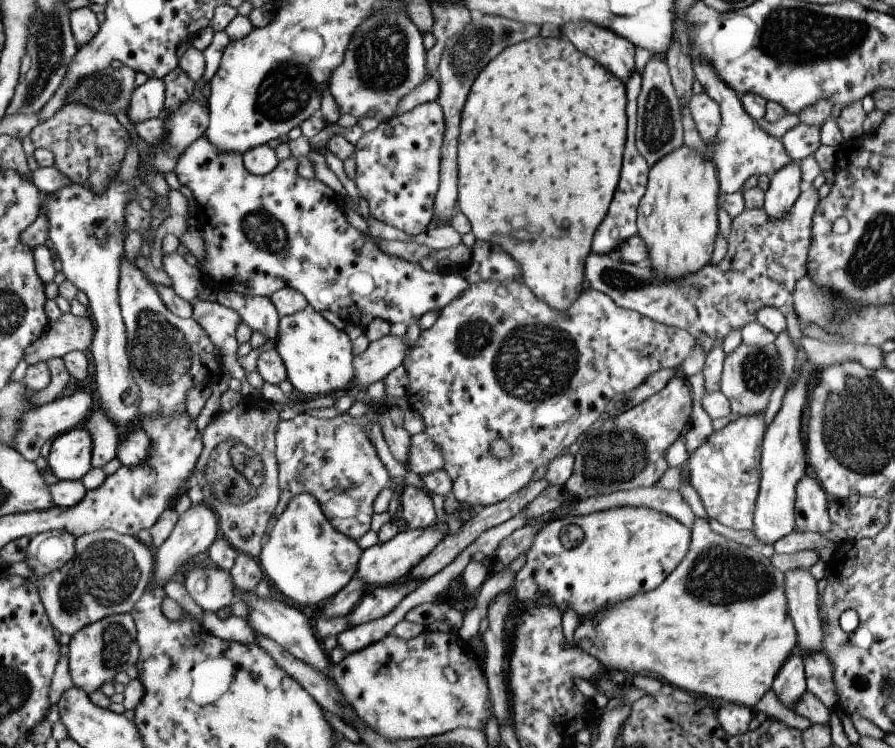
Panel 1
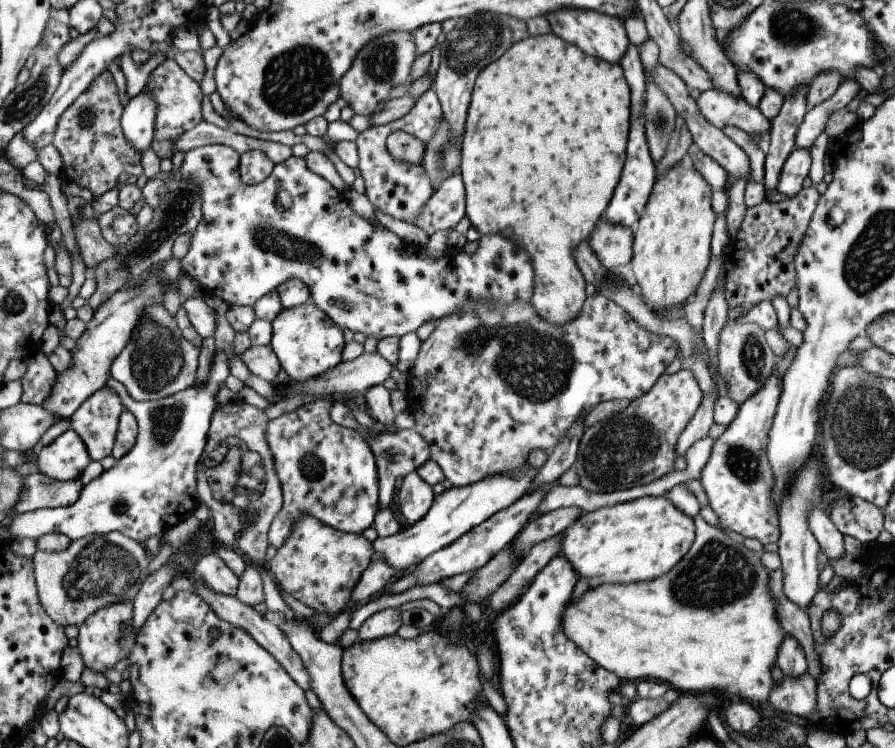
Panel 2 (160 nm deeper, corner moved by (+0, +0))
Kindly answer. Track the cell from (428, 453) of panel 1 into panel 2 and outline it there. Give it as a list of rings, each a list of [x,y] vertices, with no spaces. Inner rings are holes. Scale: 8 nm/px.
[[[397,429],[395,432],[382,431],[377,436],[362,435],[363,440],[371,450],[377,468],[378,481],[378,507],[388,508],[393,500],[393,489],[397,478],[404,478],[413,473],[421,464],[430,459],[429,446],[427,442],[414,429]]]

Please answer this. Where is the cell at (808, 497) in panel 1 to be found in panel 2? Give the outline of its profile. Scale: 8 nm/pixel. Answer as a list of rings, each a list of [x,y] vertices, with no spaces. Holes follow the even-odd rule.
[[[821,505],[815,507],[807,517],[808,527],[815,537],[818,547],[829,561],[841,558],[844,552],[843,535],[825,515]]]

